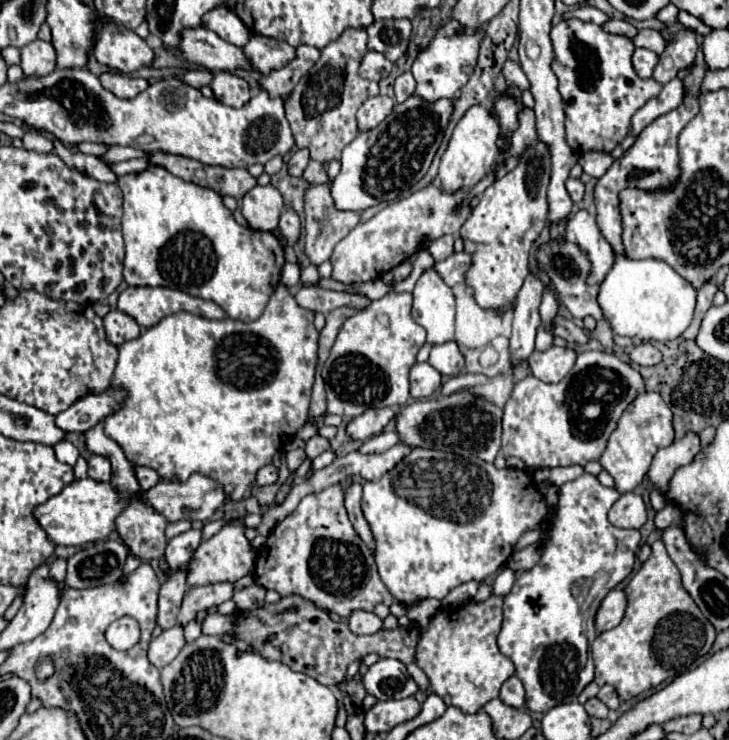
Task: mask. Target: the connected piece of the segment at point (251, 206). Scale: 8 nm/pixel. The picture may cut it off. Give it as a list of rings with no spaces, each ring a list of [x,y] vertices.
[[[272,184],[254,186],[242,198],[242,214],[254,230],[270,232],[278,228],[278,218],[282,210],[284,210],[282,196]]]

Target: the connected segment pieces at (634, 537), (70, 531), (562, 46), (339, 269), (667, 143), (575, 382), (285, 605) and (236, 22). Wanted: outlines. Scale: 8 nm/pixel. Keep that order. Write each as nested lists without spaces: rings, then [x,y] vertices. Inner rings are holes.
[[[584,472],[580,478],[566,482],[560,488],[560,500],[554,512],[554,522],[542,544],[540,562],[516,576],[516,582],[508,596],[504,596],[504,624],[498,634],[498,648],[516,666],[516,676],[522,680],[526,690],[524,706],[532,712],[548,712],[550,708],[566,702],[576,702],[578,694],[586,684],[592,682],[594,672],[584,672],[588,662],[588,640],[582,630],[582,614],[588,610],[594,596],[604,586],[606,578],[618,570],[622,562],[622,578],[628,576],[630,566],[634,566],[634,554],[640,544],[638,530],[622,530],[606,520],[610,506],[620,498],[616,488],[606,488],[596,476]]]
[[[84,478],[74,480],[58,496],[52,496],[48,502],[40,504],[34,510],[34,516],[48,532],[50,540],[54,540],[54,544],[84,546],[88,542],[104,540],[112,530],[116,530],[114,520],[124,510],[124,506],[128,506],[128,502],[130,498],[116,492],[110,482],[96,482],[94,478]]]
[[[566,20],[552,26],[554,62],[552,70],[558,76],[566,112],[566,142],[572,152],[588,150],[612,152],[630,130],[630,118],[650,98],[658,96],[662,86],[654,80],[642,80],[632,68],[634,44],[630,38],[608,34],[598,24],[582,20]]]
[[[430,184],[414,192],[410,198],[404,198],[404,200],[398,200],[396,204],[386,206],[368,222],[362,222],[356,228],[352,228],[350,234],[334,246],[334,252],[330,256],[332,280],[342,282],[346,286],[370,282],[390,272],[392,268],[396,268],[410,254],[428,246],[432,240],[444,234],[458,234],[460,226],[466,222],[470,214],[468,206],[462,208],[460,212],[454,212],[456,204],[460,204],[462,198],[464,198],[462,192],[446,194],[446,192],[440,192],[436,184]]]
[[[686,94],[682,104],[676,110],[672,110],[672,112],[656,118],[652,124],[648,124],[638,134],[636,142],[618,160],[614,160],[614,164],[608,168],[608,172],[596,182],[596,190],[594,190],[596,224],[616,254],[624,254],[624,246],[622,246],[622,238],[620,238],[622,222],[620,222],[620,210],[618,210],[618,192],[628,186],[636,186],[636,188],[644,188],[644,190],[670,188],[676,182],[676,178],[680,176],[680,168],[678,168],[680,160],[678,160],[678,148],[676,148],[678,134],[696,114],[698,114],[698,100],[692,94]]]
[[[582,352],[582,354],[578,354],[574,368],[560,382],[550,384],[550,382],[540,382],[538,378],[530,378],[526,382],[526,378],[524,378],[514,386],[512,396],[508,398],[508,402],[504,406],[502,454],[520,458],[528,470],[572,466],[572,464],[586,466],[590,460],[600,458],[600,454],[604,452],[604,448],[608,444],[612,430],[616,430],[616,424],[618,424],[622,412],[642,392],[644,392],[644,380],[642,380],[640,372],[636,372],[630,364],[618,360],[614,354]]]
[[[298,594],[282,596],[276,604],[264,604],[264,606],[254,608],[254,610],[244,610],[244,614],[236,616],[230,632],[222,634],[222,638],[224,638],[224,642],[232,642],[236,646],[236,650],[240,650],[240,654],[244,650],[256,650],[256,654],[260,654],[262,658],[268,658],[270,662],[282,662],[282,664],[286,664],[288,668],[292,668],[296,672],[304,672],[304,674],[316,678],[324,686],[336,686],[336,684],[340,684],[344,680],[344,676],[346,676],[346,668],[354,660],[360,660],[366,654],[376,652],[380,658],[396,658],[396,660],[404,662],[406,668],[408,668],[408,672],[410,672],[410,676],[416,680],[416,684],[422,690],[428,690],[428,678],[416,666],[416,644],[420,640],[420,628],[416,624],[398,626],[394,630],[380,630],[380,632],[376,632],[372,636],[354,636],[348,630],[348,624],[344,624],[344,622],[332,622],[326,610],[314,606],[306,598],[300,598]]]
[[[224,4],[216,6],[216,10],[208,10],[208,14],[204,14],[204,28],[214,30],[222,40],[234,44],[234,46],[244,46],[250,38],[248,28],[244,26],[244,22],[240,22],[240,18]]]

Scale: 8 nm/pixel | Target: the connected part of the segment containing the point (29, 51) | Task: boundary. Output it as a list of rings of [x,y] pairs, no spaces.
[[[34,40],[28,46],[22,48],[22,70],[24,76],[30,78],[40,78],[44,74],[50,74],[54,70],[56,64],[56,54],[54,54],[54,46],[50,42],[44,40]]]

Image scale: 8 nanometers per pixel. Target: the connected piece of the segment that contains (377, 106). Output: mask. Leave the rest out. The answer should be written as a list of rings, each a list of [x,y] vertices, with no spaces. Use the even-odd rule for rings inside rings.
[[[372,96],[362,106],[358,116],[358,128],[360,130],[372,130],[376,128],[394,108],[394,100],[390,96]]]

